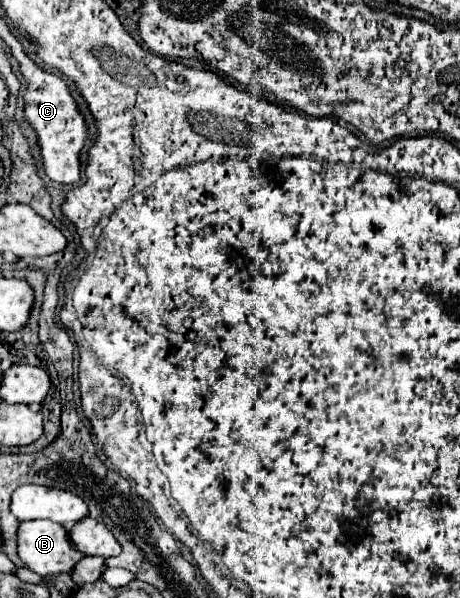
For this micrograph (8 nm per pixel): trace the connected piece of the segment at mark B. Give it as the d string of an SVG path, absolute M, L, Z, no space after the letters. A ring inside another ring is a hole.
M22 521L18 525L18 555L28 569L38 575L56 575L56 573L70 573L72 567L84 557L80 551L74 551L68 533L62 525L54 521Z

